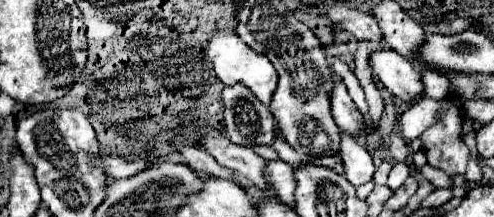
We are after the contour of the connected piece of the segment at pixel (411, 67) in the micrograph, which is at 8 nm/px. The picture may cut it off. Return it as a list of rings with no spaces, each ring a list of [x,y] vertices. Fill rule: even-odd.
[[[390,49],[376,51],[370,57],[370,63],[376,77],[398,99],[410,101],[424,95],[422,71],[418,71],[414,63],[410,63],[406,57],[398,55],[396,51],[390,51]]]

